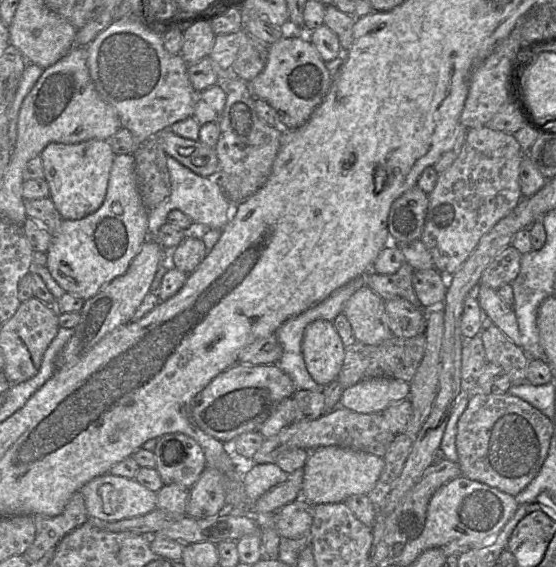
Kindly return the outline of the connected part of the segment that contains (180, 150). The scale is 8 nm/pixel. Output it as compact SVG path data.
M169 128L161 130L155 136L167 155L195 174L214 178L219 171L215 147L209 147L199 140L183 138Z

